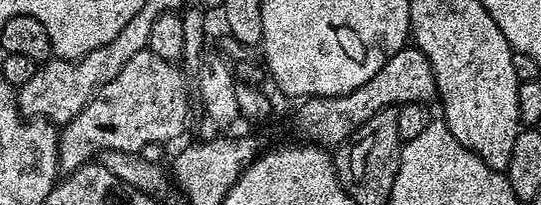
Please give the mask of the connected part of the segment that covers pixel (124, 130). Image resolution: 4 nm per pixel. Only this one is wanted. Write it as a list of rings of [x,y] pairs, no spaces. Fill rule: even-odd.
[[[144,49],[137,53],[113,77],[113,81],[106,83],[93,99],[73,117],[59,131],[59,165],[64,172],[70,173],[76,171],[92,162],[96,157],[102,156],[104,151],[137,151],[143,152],[145,145],[154,143],[170,144],[170,139],[175,139],[187,127],[187,114],[190,113],[191,107],[187,104],[187,83],[182,70],[172,60],[157,57],[157,53]]]

